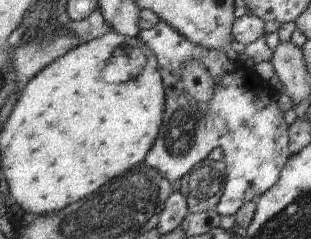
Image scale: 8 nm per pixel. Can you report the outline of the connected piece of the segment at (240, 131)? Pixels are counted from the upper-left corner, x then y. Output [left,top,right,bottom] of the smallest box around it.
[138,20,292,216]

